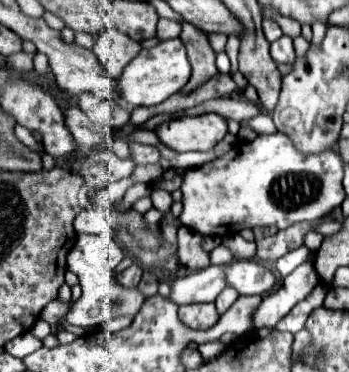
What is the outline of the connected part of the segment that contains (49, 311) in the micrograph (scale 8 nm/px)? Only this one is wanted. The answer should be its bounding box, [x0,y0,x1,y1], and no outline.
[40,301,70,326]

